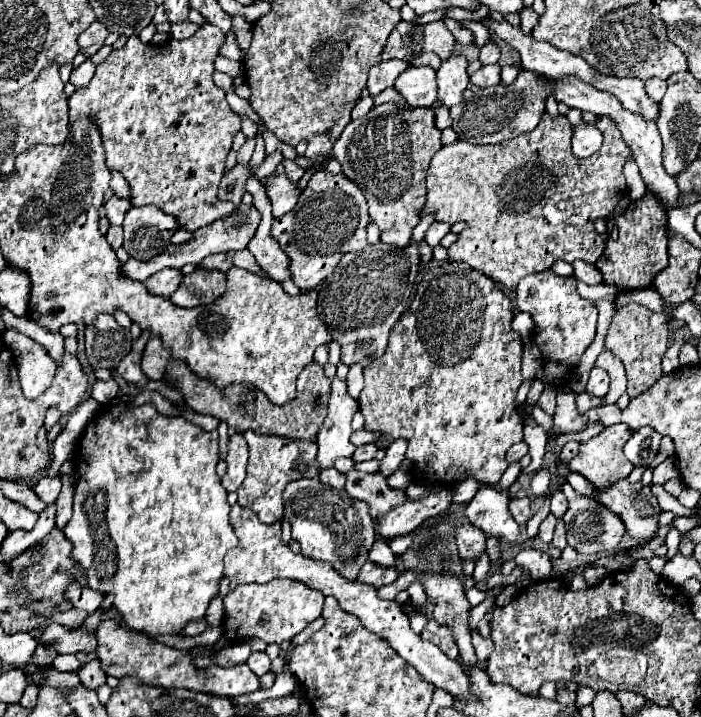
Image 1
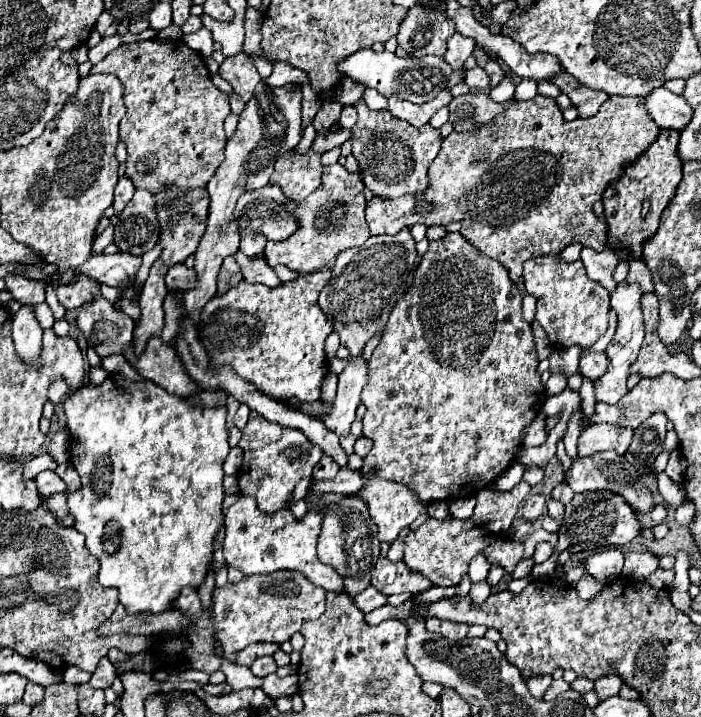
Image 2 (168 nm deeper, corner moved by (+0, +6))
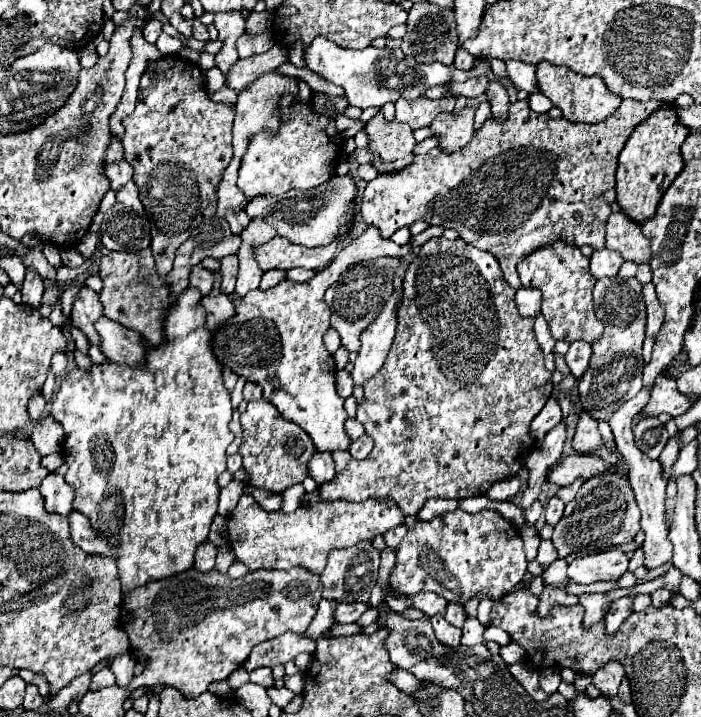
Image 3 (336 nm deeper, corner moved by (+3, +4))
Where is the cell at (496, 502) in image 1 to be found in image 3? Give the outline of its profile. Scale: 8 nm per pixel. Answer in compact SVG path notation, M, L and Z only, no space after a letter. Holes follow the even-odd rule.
M431 499L423 505L423 509L419 511L419 519L427 521L427 519L435 519L441 517L443 513L455 511L459 509L459 501L447 501L447 499Z

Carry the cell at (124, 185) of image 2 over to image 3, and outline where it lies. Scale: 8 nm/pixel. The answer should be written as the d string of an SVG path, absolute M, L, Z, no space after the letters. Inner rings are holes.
M127 161L111 163L111 165L107 165L107 177L111 181L111 189L119 191L127 181L131 181L133 169L131 169L131 165Z

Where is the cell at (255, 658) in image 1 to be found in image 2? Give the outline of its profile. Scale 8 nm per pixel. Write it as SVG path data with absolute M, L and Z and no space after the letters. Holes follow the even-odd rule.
M258 657L254 663L252 663L252 673L256 675L256 677L266 677L266 675L270 675L270 673L276 673L276 661L272 659L272 657Z

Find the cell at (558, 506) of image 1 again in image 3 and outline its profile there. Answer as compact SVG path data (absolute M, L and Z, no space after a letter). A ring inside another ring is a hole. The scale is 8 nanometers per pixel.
M575 481L575 483L571 483L569 487L561 487L559 491L557 491L557 497L561 499L561 501L565 501L565 503L569 503L573 497L575 497L575 493L579 491L579 487L581 487L581 483L583 481Z

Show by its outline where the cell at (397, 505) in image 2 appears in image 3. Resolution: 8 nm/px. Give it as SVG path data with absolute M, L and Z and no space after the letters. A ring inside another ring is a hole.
M241 495L237 507L231 511L229 515L229 545L237 557L237 561L245 563L249 567L249 571L257 571L257 569L291 569L291 567L305 567L309 573L321 573L327 553L335 547L343 547L347 545L347 533L357 533L357 543L365 541L365 539L373 539L377 535L383 535L385 531L401 525L405 519L405 515L401 513L401 509L395 505L395 501L391 497L383 497L383 499L375 499L369 497L367 501L361 503L351 503L351 501L321 501L319 505L313 505L311 509L303 509L299 507L293 513L285 513L285 511L275 511L269 513L263 507L259 507L259 503L251 497L251 495Z

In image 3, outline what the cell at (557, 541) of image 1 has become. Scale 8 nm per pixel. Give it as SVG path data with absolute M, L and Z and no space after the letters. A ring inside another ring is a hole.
M557 497L549 499L549 503L545 507L545 519L547 519L549 525L557 525L557 521L563 515L563 507L565 507L565 503L561 499L557 499Z

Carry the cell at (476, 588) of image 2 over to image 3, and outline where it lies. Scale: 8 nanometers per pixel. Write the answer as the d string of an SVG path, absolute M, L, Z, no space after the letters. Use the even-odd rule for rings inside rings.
M467 617L463 625L463 641L467 645L477 645L483 643L483 625L475 617Z

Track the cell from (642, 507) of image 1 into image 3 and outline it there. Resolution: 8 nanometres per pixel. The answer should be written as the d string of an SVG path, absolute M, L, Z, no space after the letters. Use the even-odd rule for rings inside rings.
M569 455L565 459L561 459L549 473L547 479L559 487L563 485L571 485L575 479L591 479L599 473L615 473L615 467L609 465L603 457L599 455Z

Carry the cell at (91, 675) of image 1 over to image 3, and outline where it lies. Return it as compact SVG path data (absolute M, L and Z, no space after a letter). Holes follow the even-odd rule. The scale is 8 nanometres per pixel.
M103 667L101 671L97 671L93 675L93 681L91 681L91 691L97 691L97 689L103 689L103 687L111 687L115 685L115 675L111 673L109 667Z

